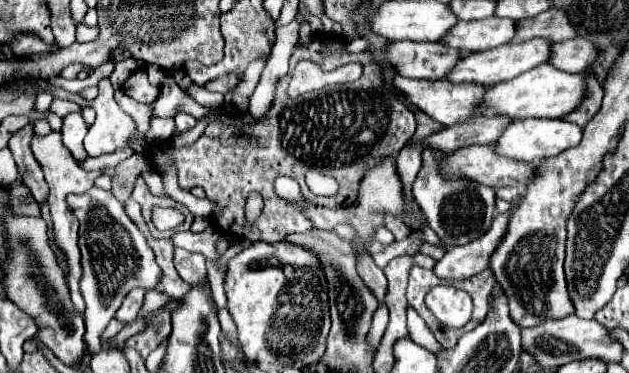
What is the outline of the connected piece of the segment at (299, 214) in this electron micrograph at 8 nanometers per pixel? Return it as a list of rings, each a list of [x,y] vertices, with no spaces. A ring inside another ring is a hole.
[[[315,35],[309,47],[297,45],[291,55],[291,67],[295,67],[301,57],[307,57],[317,65],[345,65],[349,61],[361,61],[363,73],[357,81],[341,87],[325,87],[299,99],[291,99],[287,95],[287,85],[281,81],[273,107],[261,121],[257,121],[255,127],[237,127],[237,119],[229,117],[225,123],[209,123],[193,145],[167,151],[167,161],[177,169],[179,187],[189,191],[199,185],[211,201],[219,203],[213,211],[213,219],[225,233],[241,227],[245,229],[245,239],[251,243],[275,243],[287,233],[309,231],[311,221],[303,215],[303,211],[273,193],[273,181],[279,175],[297,179],[301,193],[315,205],[331,209],[345,207],[349,205],[349,195],[359,193],[361,177],[385,159],[387,145],[407,145],[413,137],[417,127],[415,117],[405,103],[383,85],[381,71],[373,57],[369,53],[329,55],[327,47],[337,47],[337,41],[339,39]],[[309,169],[335,177],[339,181],[339,193],[333,197],[313,195],[305,185],[305,173]],[[251,191],[259,191],[265,199],[263,213],[253,225],[245,221],[245,199]]]

